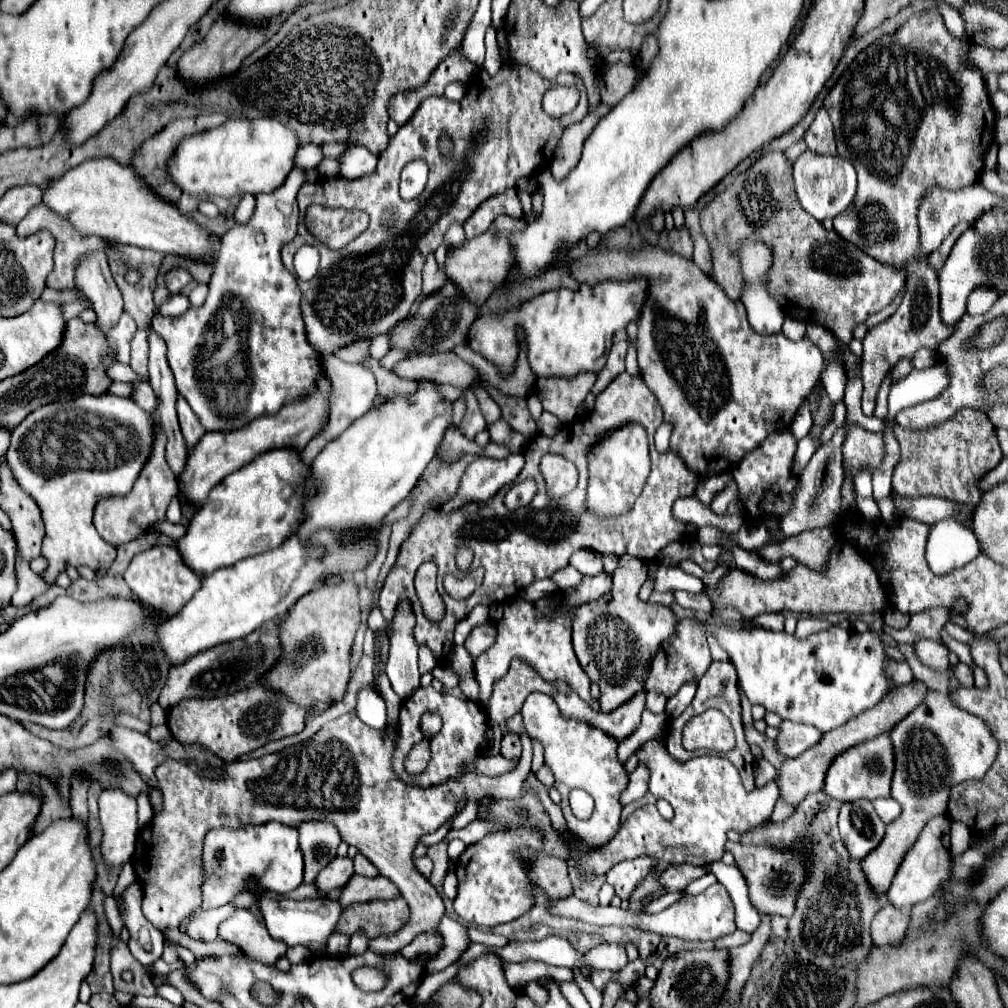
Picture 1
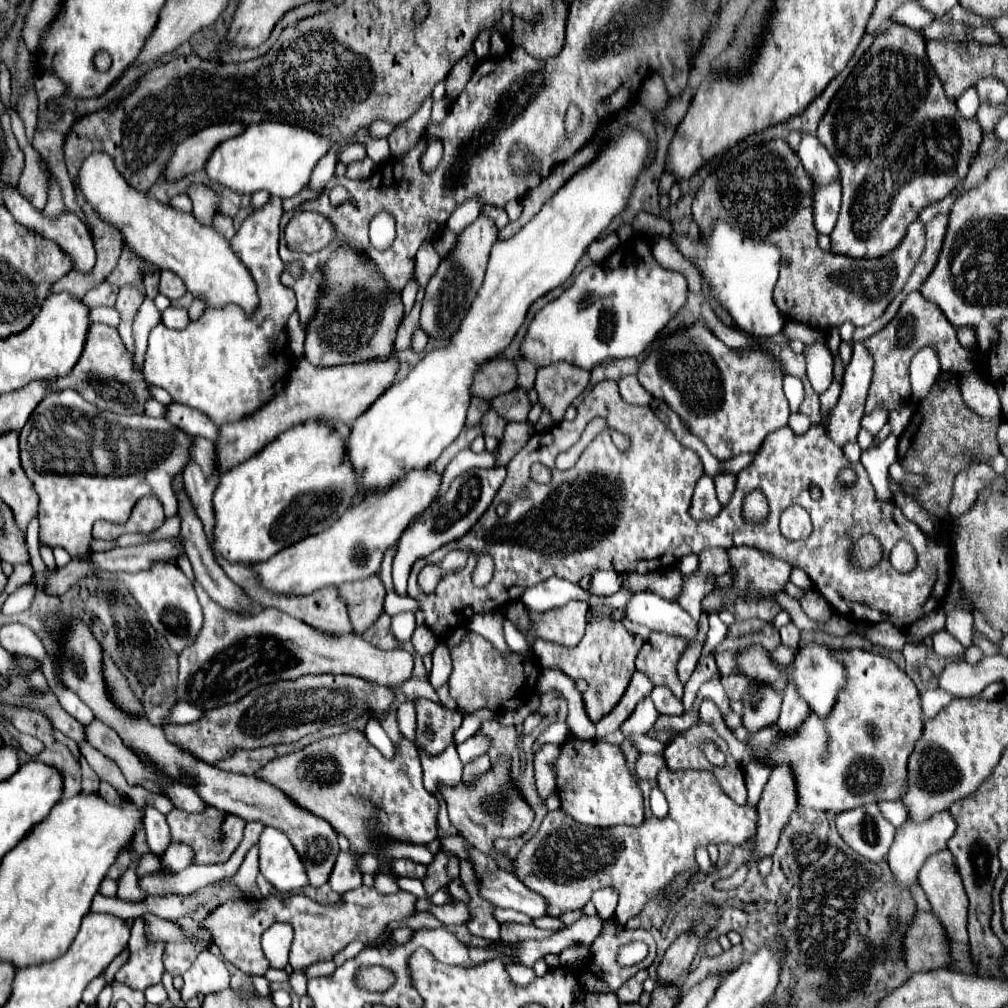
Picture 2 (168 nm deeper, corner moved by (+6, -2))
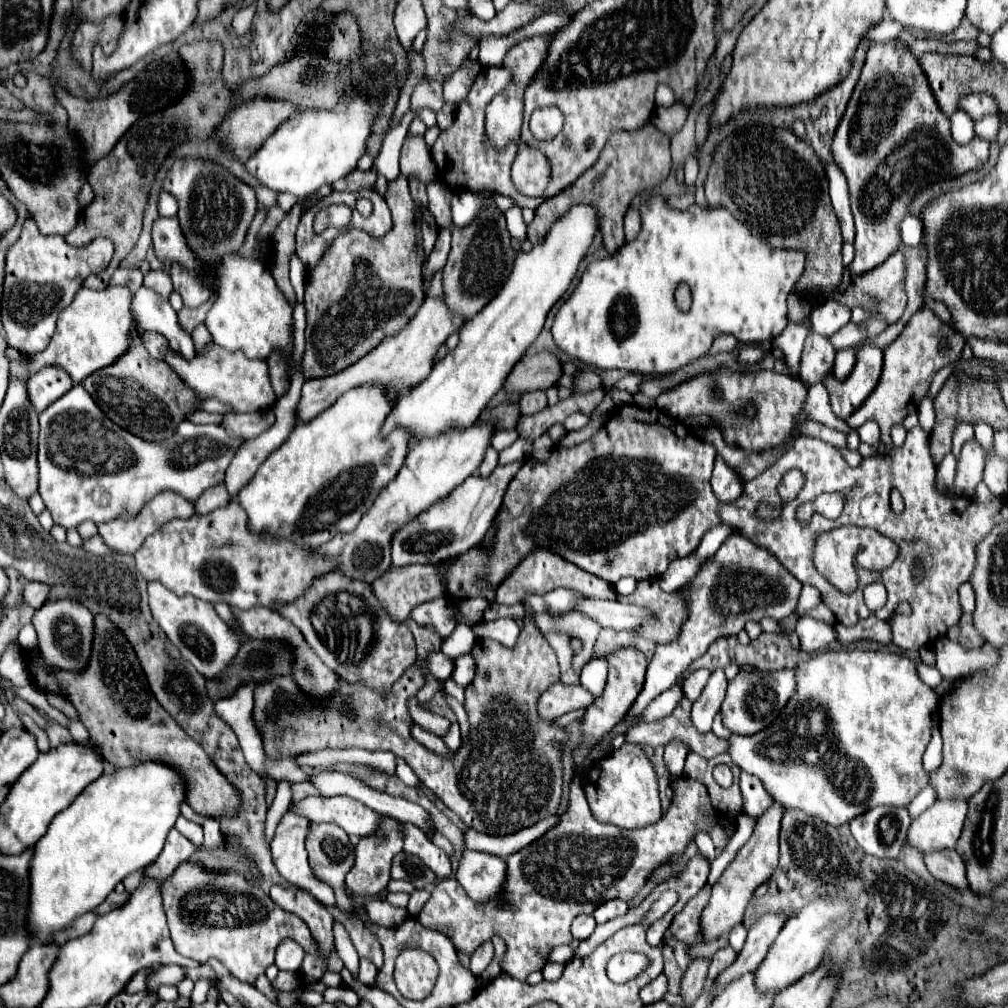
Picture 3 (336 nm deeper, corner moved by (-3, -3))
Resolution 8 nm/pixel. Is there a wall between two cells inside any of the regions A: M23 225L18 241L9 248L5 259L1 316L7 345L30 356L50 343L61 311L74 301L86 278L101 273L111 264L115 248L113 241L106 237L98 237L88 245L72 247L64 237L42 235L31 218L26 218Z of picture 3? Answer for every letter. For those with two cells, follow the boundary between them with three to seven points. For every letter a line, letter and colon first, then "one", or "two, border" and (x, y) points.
A: one

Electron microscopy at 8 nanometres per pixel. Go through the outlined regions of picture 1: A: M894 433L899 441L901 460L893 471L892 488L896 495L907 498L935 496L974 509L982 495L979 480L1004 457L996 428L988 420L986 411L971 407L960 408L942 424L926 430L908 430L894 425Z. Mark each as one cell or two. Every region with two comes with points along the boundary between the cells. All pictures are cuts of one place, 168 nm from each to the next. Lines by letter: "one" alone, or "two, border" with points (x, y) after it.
A: one

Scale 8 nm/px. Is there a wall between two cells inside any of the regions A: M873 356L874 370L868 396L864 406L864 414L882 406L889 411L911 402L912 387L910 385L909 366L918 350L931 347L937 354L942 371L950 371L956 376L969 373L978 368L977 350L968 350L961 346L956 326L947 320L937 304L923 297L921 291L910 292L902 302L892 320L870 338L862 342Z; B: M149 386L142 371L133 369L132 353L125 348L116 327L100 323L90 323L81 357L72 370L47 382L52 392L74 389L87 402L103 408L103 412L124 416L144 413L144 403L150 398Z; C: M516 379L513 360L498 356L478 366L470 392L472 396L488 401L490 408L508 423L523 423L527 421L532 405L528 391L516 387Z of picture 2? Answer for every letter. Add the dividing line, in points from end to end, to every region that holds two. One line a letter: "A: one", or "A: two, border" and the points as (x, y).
A: one
B: one
C: two, border (515, 387), (495, 395), (488, 401)

